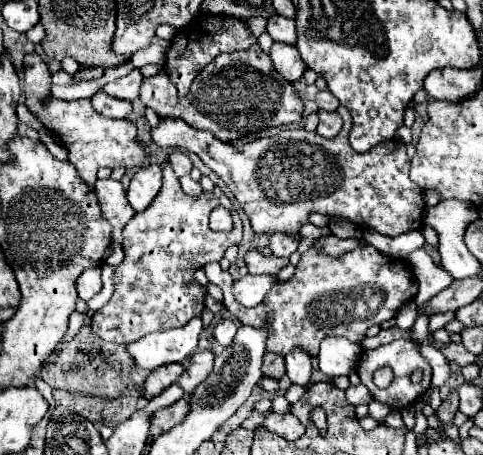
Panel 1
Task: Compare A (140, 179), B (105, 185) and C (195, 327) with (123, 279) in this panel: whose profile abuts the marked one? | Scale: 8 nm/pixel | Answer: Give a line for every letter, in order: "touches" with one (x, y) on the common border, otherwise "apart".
A: touches (157, 193)
B: touches (123, 228)
C: touches (149, 333)

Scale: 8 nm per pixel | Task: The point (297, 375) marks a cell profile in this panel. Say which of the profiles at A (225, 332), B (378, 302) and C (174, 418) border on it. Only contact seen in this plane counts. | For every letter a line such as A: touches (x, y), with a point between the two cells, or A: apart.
A: apart
B: touches (301, 348)
C: apart

